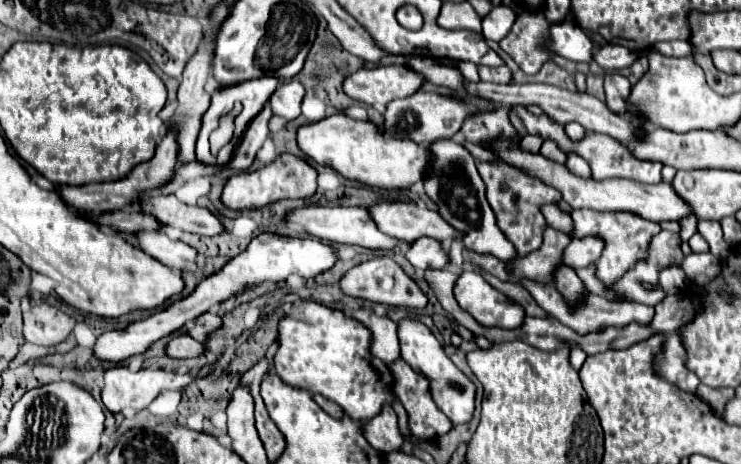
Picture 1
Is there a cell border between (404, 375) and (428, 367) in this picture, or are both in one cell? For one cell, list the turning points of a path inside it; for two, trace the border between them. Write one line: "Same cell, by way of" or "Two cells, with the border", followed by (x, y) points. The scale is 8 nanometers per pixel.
Two cells, with the border (401, 358), (411, 366), (413, 371), (420, 373), (424, 378), (428, 379), (433, 401), (436, 402), (437, 407), (446, 414), (453, 425)

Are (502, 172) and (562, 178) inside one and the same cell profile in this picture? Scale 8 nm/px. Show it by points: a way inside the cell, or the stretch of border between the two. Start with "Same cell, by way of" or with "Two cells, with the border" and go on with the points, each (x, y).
Two cells, with the border (498, 154), (510, 162), (511, 165), (519, 166), (519, 169), (527, 170), (527, 173), (539, 176), (549, 185), (559, 188), (563, 198)

